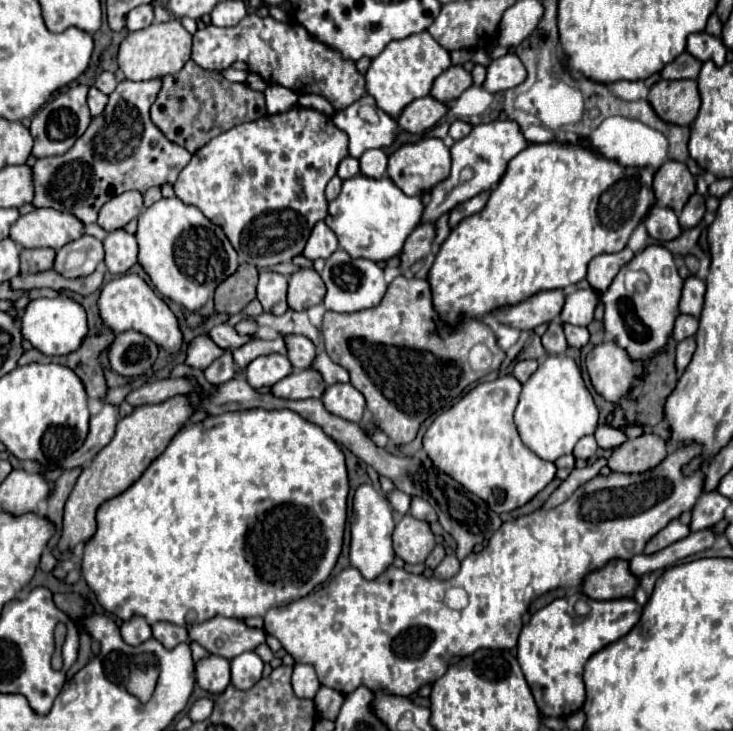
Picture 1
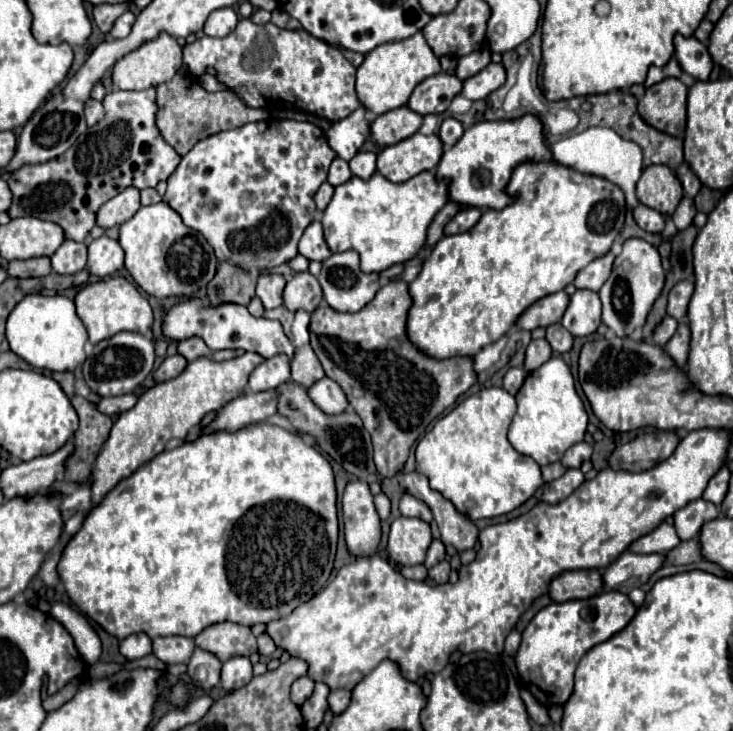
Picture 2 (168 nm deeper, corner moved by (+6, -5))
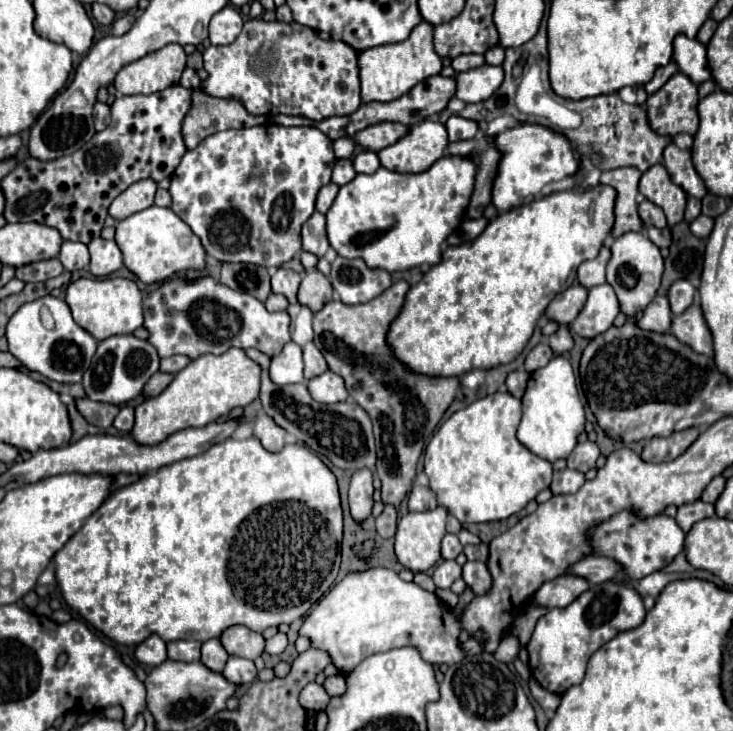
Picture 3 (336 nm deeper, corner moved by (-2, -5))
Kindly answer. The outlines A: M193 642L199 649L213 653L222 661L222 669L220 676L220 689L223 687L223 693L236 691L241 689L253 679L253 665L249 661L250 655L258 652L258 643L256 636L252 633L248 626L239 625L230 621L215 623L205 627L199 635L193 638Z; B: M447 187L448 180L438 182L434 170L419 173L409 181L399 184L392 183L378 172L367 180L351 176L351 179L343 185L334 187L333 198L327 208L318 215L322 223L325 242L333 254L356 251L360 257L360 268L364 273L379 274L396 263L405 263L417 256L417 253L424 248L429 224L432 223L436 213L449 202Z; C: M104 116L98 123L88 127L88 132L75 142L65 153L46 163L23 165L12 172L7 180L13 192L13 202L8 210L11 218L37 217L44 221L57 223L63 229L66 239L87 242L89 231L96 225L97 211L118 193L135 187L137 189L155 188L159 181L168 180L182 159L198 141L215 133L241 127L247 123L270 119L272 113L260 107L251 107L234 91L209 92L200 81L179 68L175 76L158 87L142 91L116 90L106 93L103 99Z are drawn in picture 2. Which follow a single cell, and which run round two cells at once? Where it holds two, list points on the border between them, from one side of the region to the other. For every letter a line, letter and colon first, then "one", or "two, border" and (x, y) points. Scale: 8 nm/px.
A: two, border (248, 658), (238, 655), (222, 662)
B: one
C: two, border (156, 88), (156, 127), (162, 137), (181, 156)

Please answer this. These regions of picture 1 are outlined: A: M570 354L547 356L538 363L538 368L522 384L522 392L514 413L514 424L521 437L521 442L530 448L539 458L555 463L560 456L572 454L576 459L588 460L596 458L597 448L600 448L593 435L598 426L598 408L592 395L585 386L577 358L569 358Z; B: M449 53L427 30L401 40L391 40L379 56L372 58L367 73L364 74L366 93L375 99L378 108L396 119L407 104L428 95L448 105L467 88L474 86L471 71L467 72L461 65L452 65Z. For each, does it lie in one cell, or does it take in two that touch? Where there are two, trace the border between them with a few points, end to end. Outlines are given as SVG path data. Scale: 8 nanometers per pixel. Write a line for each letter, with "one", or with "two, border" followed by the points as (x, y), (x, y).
A: two, border (592, 435), (585, 435), (574, 446), (572, 453)
B: two, border (451, 65), (432, 82), (428, 91), (429, 94)

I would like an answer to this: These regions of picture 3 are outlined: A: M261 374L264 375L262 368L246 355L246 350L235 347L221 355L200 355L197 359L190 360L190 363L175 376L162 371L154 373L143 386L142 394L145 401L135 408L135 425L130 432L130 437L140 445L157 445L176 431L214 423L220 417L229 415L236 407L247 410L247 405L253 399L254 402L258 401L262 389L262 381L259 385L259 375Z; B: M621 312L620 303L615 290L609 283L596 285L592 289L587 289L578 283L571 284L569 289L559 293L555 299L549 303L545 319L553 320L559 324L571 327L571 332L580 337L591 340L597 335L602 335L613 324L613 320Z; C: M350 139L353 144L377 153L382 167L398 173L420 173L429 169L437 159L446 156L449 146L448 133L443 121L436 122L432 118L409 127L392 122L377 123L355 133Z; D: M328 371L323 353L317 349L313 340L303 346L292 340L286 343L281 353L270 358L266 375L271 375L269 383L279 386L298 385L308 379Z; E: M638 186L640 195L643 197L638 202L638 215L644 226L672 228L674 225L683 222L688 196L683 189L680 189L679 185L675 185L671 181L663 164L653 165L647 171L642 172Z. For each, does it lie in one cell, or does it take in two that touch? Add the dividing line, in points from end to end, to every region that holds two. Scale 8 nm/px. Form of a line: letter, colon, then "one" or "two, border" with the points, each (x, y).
A: two, border (174, 376), (165, 388), (145, 400)
B: two, border (588, 290), (586, 300), (571, 322), (571, 326)
C: two, border (408, 127), (401, 136), (391, 144), (384, 146), (377, 153)
D: two, border (302, 346), (303, 375), (307, 380)
E: two, border (643, 198), (651, 200), (663, 211), (668, 227)

